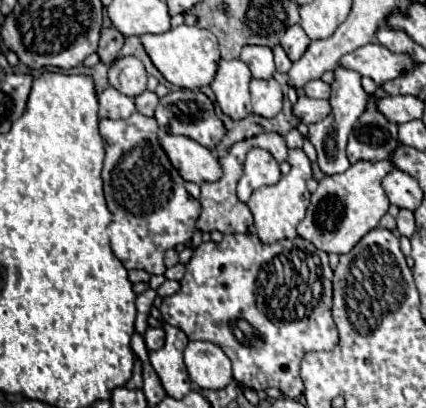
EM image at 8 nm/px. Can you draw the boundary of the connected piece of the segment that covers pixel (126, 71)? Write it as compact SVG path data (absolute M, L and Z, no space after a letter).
M121 57L109 69L109 83L121 93L137 97L147 89L147 71L139 59Z

